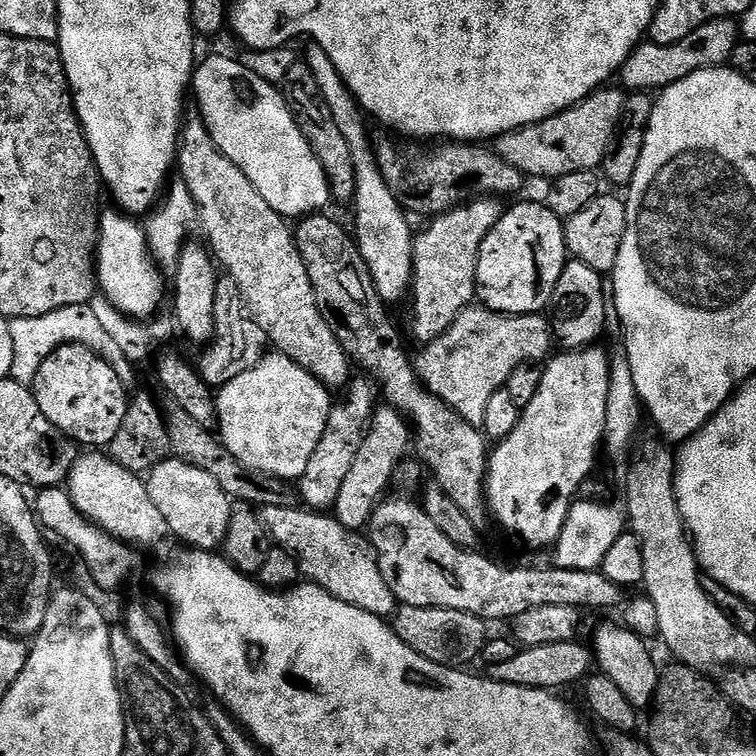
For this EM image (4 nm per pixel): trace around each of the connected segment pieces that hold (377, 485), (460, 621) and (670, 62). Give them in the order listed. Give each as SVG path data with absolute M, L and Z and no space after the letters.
M391 406L377 407L365 431L362 446L358 446L358 454L354 454L354 466L350 466L346 479L342 481L342 491L338 493L334 517L342 526L353 530L367 529L378 501L390 488L397 465L405 459L407 448L409 451L410 425L407 419Z
M409 604L397 607L391 617L392 628L422 658L447 668L463 669L471 660L481 659L484 647L488 645L489 625L474 614L466 614L462 610L446 610L445 608L415 608Z
M725 18L711 20L698 26L698 30L694 30L694 34L686 34L686 38L682 38L682 42L674 42L670 46L651 42L641 43L640 47L632 51L630 58L620 68L618 80L621 82L619 81L619 83L632 92L652 90L648 88L663 90L674 82L682 82L682 78L686 78L698 70L727 65L741 40L741 25L735 19Z

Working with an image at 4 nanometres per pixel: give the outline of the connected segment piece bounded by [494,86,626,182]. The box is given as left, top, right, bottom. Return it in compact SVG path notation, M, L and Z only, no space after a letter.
M605 86L582 102L546 118L541 124L531 124L517 132L505 132L494 141L494 151L525 177L545 176L545 181L557 180L562 174L578 174L578 170L596 172L603 165L606 150L616 133L626 99L619 87Z

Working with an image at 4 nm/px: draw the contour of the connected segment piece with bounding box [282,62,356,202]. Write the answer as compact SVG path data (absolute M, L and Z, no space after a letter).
M297 62L292 65L283 80L282 91L302 134L306 138L306 142L310 142L318 162L322 162L322 170L328 179L328 187L332 190L332 200L336 202L338 200L351 201L356 194L354 158L350 154L350 146L346 146L346 138L342 138L342 130L338 130L338 126L334 126L330 106L326 106L318 86L310 74L307 63Z

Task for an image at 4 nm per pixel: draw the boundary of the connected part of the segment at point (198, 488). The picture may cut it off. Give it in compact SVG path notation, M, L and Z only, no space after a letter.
M165 458L152 467L147 473L146 483L150 502L158 506L162 518L166 518L166 526L173 537L185 540L187 547L192 550L216 550L223 545L228 527L233 501L206 474L206 470L198 470L198 466L190 466L175 458Z

